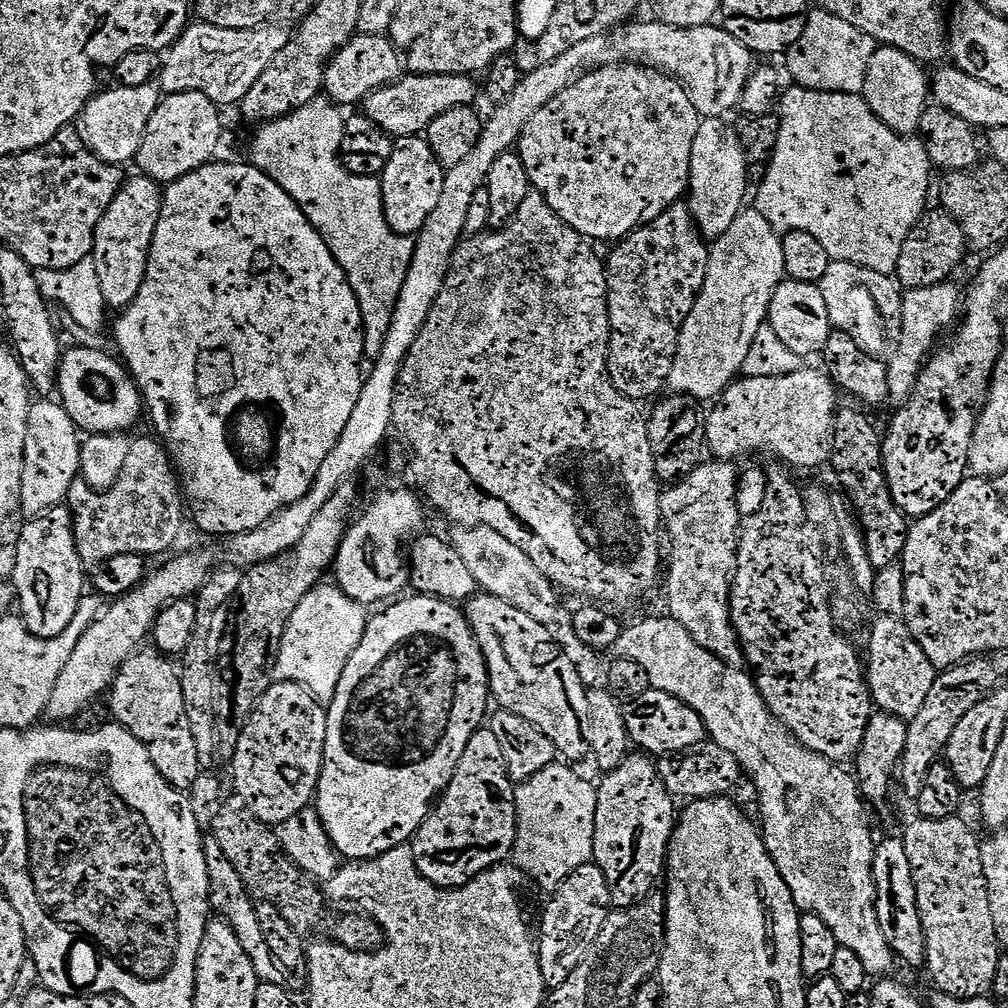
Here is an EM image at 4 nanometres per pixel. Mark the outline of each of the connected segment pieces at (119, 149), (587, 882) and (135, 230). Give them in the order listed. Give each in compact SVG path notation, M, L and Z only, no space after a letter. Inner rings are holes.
M159 83L129 84L132 84L129 88L112 88L109 92L101 91L93 96L78 117L80 135L88 143L88 148L108 164L128 166L128 163L131 165L135 161L146 134L146 126L162 99Z
M595 862L578 866L578 870L574 870L574 874L570 874L570 878L566 878L566 882L562 882L560 887L551 893L551 896L552 901L545 906L544 917L540 920L540 932L538 928L538 951L542 978L549 989L554 989L562 986L566 978L573 976L584 963L588 953L595 949L598 934L602 934L602 926L610 919L610 913L614 907L606 874Z
M136 174L136 177L125 179L120 193L110 202L94 238L91 259L96 261L98 282L102 282L102 298L112 310L129 308L142 290L146 278L148 251L154 242L154 230L158 226L160 211L164 205L164 194L161 185L150 177Z

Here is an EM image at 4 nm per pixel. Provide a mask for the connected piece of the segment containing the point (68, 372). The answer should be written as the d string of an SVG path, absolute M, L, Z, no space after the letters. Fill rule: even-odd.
M72 348L63 353L60 359L60 383L58 400L76 423L77 429L84 434L110 434L111 432L131 433L132 427L140 420L140 412L145 411L144 398L140 387L132 379L132 373L115 355L107 356L96 348Z

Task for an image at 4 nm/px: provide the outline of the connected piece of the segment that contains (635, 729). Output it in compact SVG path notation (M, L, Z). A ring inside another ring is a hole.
M651 687L646 694L637 696L636 699L627 701L623 705L626 718L626 730L628 739L637 749L658 758L667 752L689 752L705 743L708 731L698 718L694 710L686 702L674 698L674 694L666 694L662 690Z

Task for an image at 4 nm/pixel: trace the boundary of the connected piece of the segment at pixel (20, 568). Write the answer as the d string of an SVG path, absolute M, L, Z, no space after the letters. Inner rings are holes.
M61 506L54 510L46 510L44 516L31 517L20 531L18 538L18 558L11 561L12 576L10 583L16 590L18 612L24 625L30 630L32 636L38 638L58 638L70 621L74 619L74 610L78 610L80 599L86 595L84 588L84 575L86 569L82 555L81 545L78 543L78 528L72 525L72 512L68 506Z

